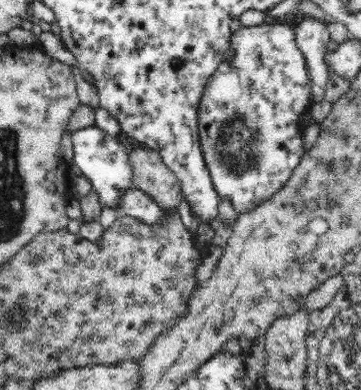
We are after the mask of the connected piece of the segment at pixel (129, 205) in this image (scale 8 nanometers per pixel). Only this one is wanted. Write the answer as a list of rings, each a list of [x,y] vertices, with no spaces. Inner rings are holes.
[[[136,188],[124,193],[118,210],[121,215],[133,217],[150,225],[159,224],[166,215],[166,211],[148,193]]]

